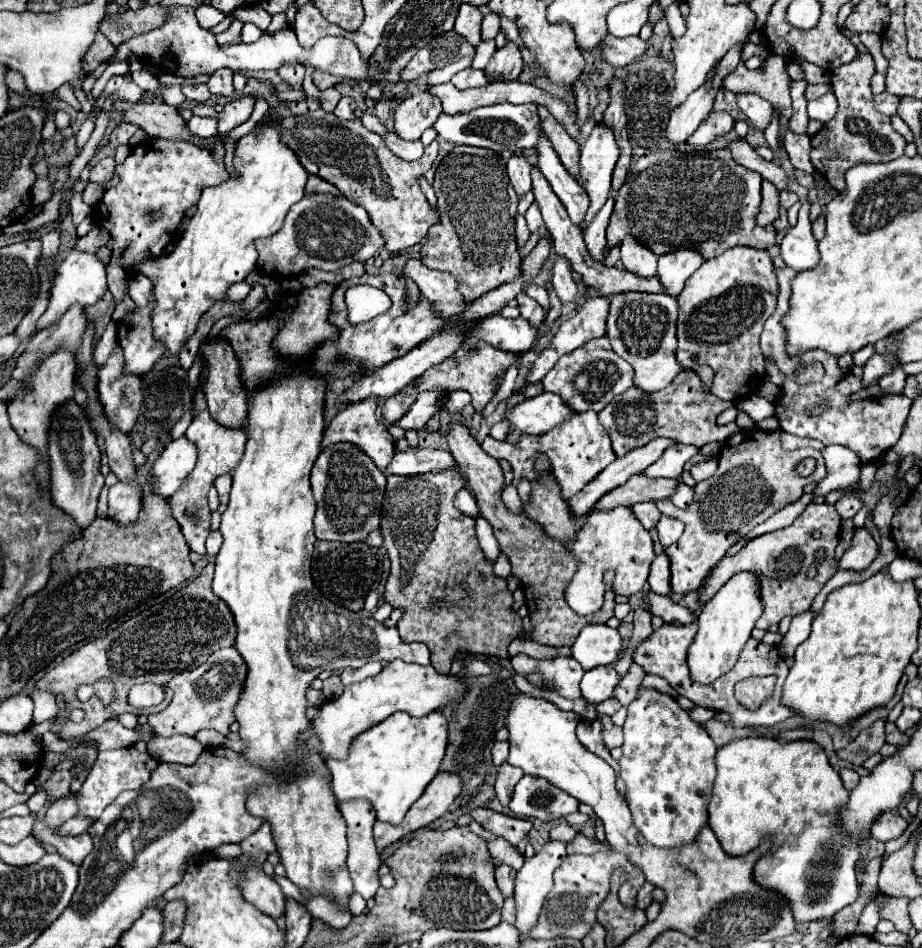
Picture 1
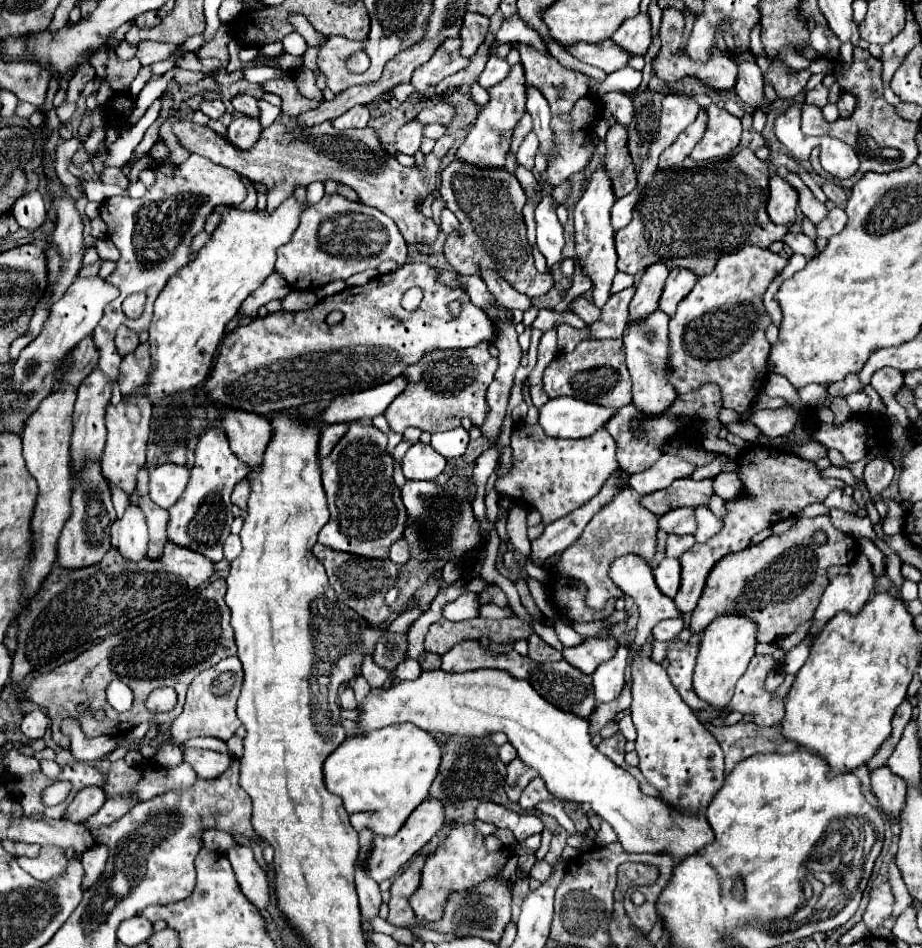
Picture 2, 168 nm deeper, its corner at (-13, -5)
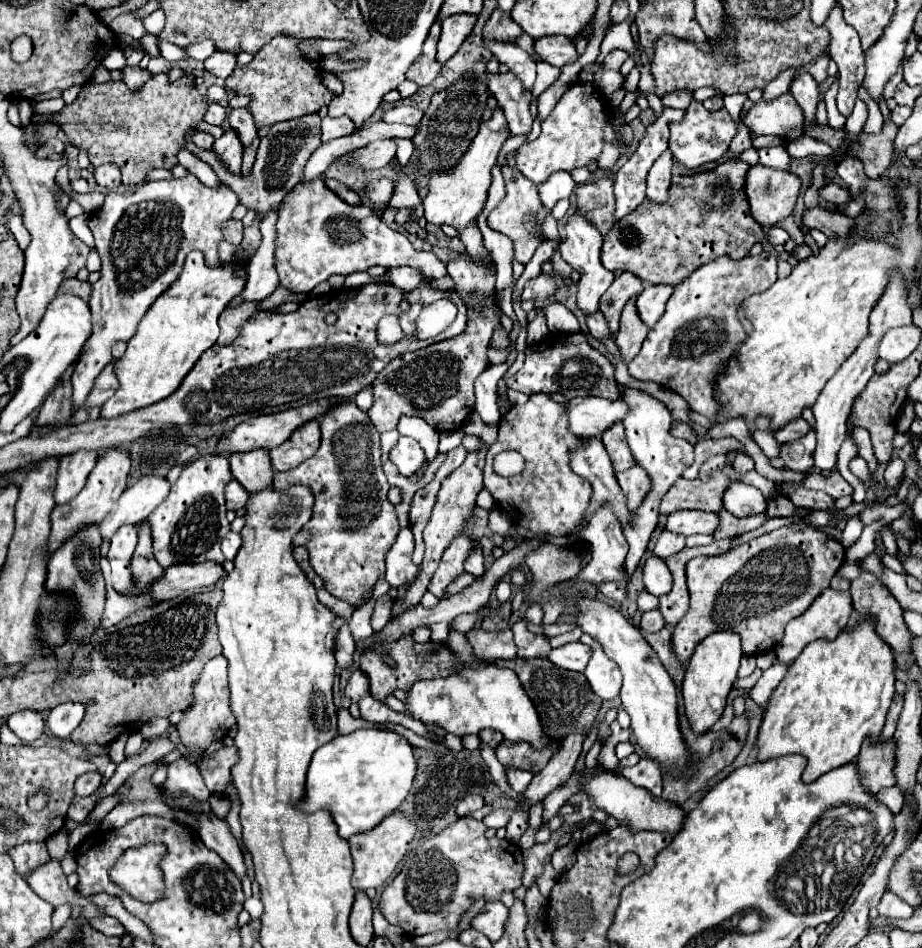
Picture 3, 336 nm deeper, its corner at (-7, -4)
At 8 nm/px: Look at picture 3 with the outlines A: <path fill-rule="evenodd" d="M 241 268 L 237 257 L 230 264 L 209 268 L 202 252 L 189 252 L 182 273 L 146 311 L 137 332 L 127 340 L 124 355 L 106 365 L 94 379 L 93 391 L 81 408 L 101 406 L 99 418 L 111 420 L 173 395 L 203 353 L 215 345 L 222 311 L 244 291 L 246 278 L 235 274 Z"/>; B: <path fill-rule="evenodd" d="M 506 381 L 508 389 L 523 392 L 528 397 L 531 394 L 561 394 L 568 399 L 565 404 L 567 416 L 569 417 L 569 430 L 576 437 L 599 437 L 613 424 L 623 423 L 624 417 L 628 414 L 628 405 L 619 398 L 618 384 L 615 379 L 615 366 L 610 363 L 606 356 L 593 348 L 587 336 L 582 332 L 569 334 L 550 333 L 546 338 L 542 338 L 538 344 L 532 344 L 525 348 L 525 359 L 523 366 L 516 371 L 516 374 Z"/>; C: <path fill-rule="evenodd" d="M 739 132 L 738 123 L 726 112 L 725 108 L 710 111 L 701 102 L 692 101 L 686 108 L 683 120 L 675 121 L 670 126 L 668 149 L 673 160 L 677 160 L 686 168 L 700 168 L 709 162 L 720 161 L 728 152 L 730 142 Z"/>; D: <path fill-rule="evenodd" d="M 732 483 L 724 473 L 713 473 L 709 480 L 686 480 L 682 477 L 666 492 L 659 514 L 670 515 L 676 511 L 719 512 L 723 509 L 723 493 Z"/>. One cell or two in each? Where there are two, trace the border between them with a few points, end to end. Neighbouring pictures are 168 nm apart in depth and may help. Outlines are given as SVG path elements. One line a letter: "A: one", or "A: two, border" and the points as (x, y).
A: two, border (113, 363), (112, 366), (118, 387), (102, 406)
B: two, border (619, 399), (579, 396), (568, 401)
C: one
D: one

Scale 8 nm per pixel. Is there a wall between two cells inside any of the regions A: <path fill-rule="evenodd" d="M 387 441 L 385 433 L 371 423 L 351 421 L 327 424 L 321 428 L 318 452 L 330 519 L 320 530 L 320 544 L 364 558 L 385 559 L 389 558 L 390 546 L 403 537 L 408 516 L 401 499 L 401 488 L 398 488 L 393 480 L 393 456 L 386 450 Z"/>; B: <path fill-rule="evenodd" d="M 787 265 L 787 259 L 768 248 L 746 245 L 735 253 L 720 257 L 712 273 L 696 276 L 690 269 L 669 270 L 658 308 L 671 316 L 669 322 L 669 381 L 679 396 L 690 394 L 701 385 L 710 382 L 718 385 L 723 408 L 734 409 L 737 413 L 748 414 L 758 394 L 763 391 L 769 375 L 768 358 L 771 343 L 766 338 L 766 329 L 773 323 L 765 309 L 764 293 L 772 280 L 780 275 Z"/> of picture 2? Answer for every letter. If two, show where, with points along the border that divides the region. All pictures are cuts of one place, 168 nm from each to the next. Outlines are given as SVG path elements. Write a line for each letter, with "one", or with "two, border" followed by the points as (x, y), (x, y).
A: two, border (349, 423), (347, 431), (333, 448), (321, 458)
B: two, border (699, 276), (692, 288), (679, 302), (672, 316)

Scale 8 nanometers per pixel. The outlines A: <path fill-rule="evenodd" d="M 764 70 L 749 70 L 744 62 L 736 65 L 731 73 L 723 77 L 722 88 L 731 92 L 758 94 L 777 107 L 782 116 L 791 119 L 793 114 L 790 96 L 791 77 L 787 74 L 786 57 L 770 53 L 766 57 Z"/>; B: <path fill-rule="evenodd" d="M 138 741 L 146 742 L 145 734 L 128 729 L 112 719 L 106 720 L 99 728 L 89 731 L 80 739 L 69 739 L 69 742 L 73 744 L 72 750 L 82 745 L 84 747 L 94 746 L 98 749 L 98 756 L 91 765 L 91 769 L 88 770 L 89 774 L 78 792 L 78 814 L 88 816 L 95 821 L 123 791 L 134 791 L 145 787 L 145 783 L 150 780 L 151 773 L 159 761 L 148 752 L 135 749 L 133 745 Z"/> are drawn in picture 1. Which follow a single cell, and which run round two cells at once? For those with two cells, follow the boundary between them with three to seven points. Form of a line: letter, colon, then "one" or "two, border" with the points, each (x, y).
A: one
B: two, border (132, 745), (115, 749), (109, 748), (98, 752)

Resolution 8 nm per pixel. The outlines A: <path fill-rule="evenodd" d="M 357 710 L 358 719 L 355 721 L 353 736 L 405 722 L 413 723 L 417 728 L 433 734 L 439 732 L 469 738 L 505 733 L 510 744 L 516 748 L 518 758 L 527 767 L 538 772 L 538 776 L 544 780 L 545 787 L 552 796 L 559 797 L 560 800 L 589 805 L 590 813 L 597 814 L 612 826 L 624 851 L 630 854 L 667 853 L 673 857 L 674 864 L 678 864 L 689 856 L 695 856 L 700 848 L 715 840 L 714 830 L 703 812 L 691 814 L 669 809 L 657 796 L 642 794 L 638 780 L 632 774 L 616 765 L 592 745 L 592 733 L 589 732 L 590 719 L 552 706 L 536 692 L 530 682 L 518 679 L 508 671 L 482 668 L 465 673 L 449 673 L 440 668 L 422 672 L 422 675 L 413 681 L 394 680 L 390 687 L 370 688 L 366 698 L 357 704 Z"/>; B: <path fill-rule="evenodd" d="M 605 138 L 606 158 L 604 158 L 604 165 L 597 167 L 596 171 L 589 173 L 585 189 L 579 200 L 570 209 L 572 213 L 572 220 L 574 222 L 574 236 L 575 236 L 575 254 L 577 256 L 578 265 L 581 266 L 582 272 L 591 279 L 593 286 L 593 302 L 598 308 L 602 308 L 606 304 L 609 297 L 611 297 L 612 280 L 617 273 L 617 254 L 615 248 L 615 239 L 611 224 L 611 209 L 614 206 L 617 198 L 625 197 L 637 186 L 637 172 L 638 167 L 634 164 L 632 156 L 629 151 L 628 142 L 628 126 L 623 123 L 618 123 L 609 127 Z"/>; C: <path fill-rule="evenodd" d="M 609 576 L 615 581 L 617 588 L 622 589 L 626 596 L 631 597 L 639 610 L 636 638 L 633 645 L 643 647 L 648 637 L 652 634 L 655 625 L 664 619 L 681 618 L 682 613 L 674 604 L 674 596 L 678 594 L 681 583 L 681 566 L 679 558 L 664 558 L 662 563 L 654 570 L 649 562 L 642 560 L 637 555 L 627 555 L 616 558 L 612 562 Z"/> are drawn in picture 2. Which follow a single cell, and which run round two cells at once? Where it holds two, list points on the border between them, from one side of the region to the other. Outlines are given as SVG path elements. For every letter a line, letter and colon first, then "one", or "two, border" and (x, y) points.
A: one
B: two, border (605, 165), (611, 181), (612, 192), (617, 197)
C: two, border (653, 570), (652, 574), (655, 585), (665, 595), (672, 598)

